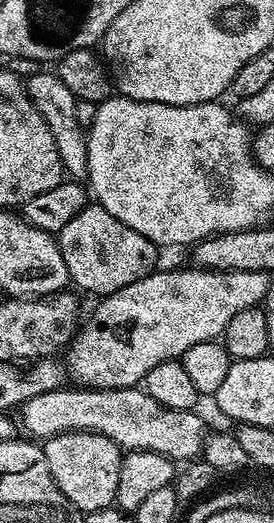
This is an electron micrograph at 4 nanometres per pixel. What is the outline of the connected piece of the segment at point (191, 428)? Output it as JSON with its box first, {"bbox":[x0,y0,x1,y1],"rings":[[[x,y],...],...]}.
{"bbox":[23,387,205,463],"rings":[[[60,387],[33,395],[23,402],[23,425],[35,439],[55,437],[59,433],[85,431],[109,438],[120,450],[144,449],[186,463],[200,456],[205,428],[198,412],[189,409],[170,409],[142,388],[89,389],[86,387]]]}

